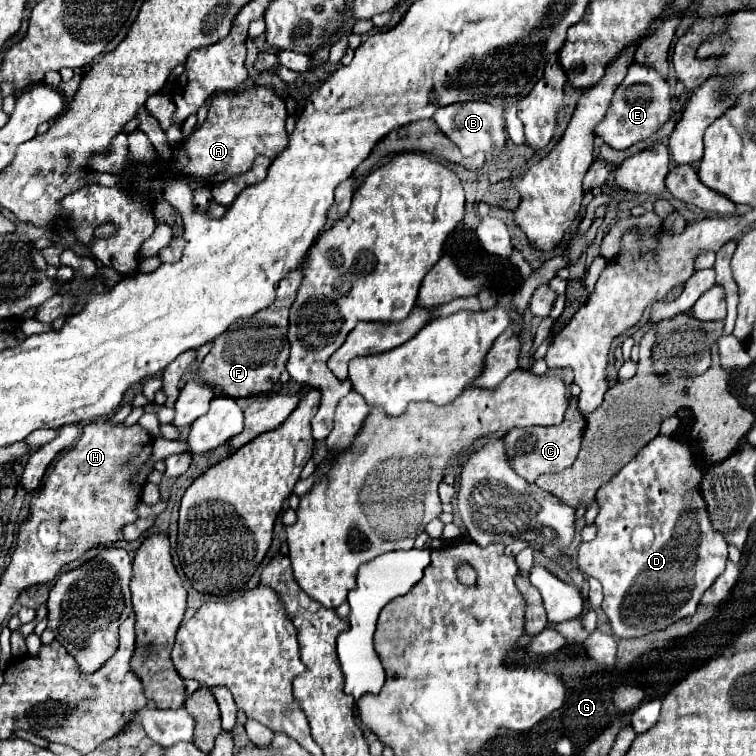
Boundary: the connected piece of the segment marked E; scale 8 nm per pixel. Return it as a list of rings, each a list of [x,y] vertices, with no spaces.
[[[636,62],[628,66],[626,78],[614,90],[610,106],[602,122],[594,128],[594,134],[600,136],[614,150],[626,150],[632,144],[654,136],[660,126],[670,118],[670,86],[668,82],[652,68],[644,68]]]

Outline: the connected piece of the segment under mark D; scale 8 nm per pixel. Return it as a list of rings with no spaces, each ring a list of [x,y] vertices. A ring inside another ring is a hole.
[[[656,436],[596,492],[600,502],[600,514],[596,518],[598,536],[592,542],[580,544],[578,568],[604,586],[602,610],[618,638],[646,636],[692,616],[702,594],[724,572],[728,546],[724,544],[724,536],[716,532],[708,520],[706,504],[698,488],[700,474],[702,468],[698,466],[690,444],[678,442],[670,436]]]

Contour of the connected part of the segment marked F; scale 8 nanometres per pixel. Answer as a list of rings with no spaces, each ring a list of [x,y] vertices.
[[[306,260],[304,264],[300,264],[300,268],[296,268],[296,272],[290,272],[288,276],[284,276],[284,280],[280,280],[280,284],[276,284],[276,300],[264,312],[256,314],[258,318],[262,318],[258,324],[248,326],[248,330],[232,330],[232,332],[228,330],[214,340],[214,348],[208,352],[208,356],[204,358],[198,370],[198,378],[202,382],[216,386],[222,394],[234,400],[264,394],[272,390],[274,384],[278,384],[278,378],[284,372],[288,350],[290,350],[288,336],[286,336],[288,312],[292,302],[296,300],[296,292],[304,276],[304,266]]]

